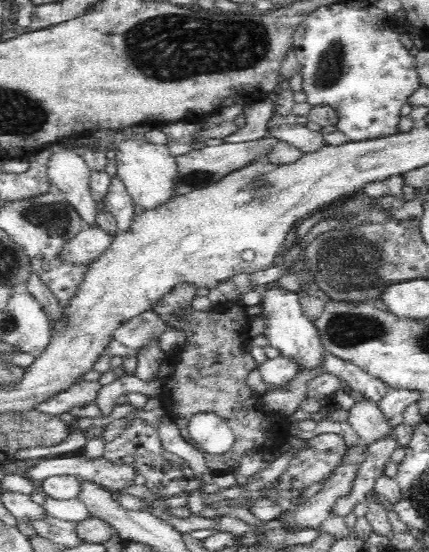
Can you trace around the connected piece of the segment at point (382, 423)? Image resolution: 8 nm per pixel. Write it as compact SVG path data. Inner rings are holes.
M356 396L355 403L348 412L348 424L366 445L395 431L395 427L384 417L377 401Z

